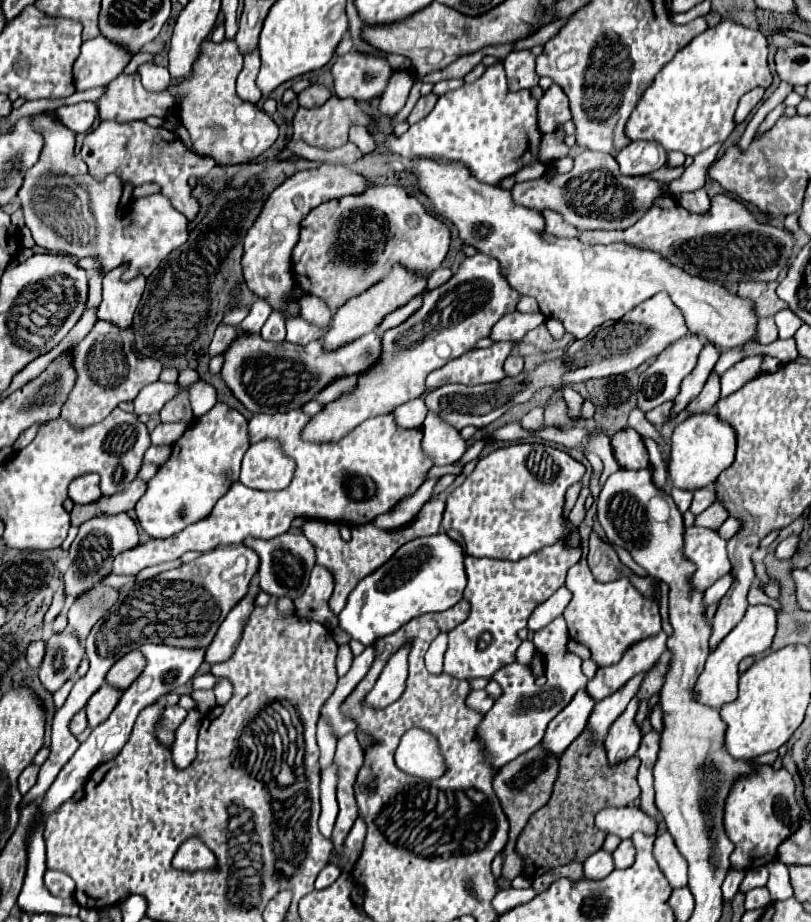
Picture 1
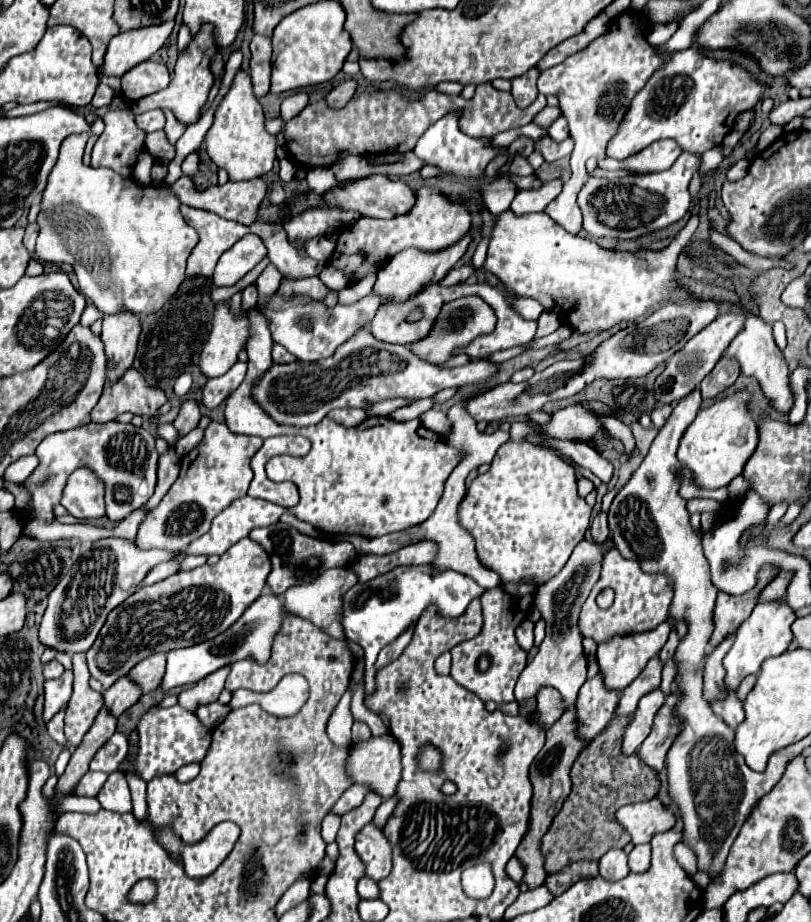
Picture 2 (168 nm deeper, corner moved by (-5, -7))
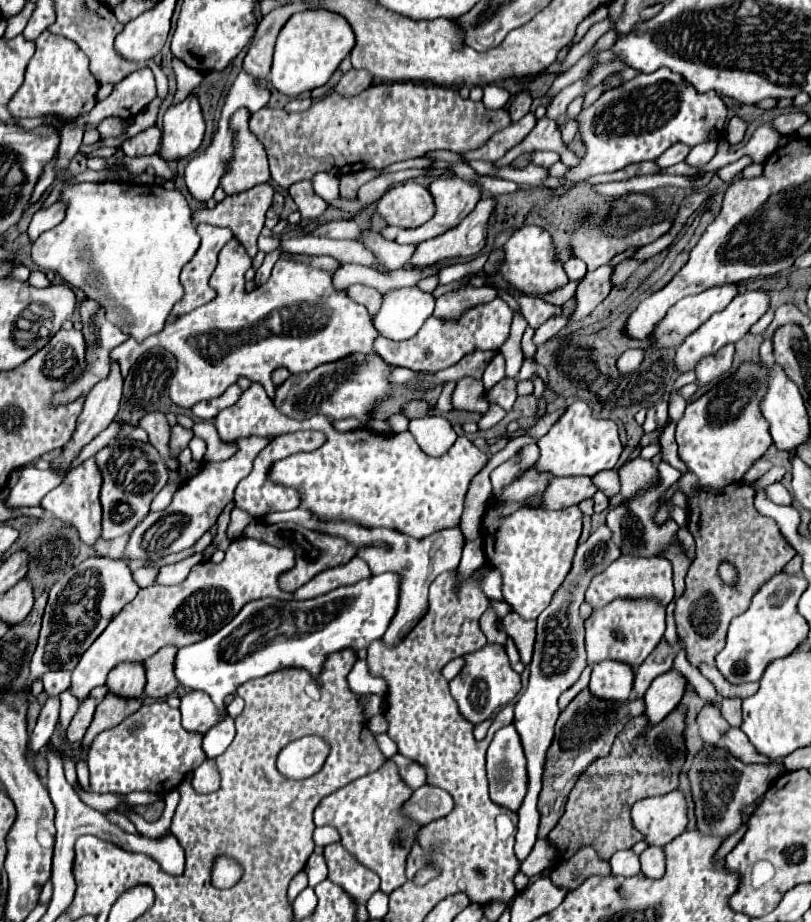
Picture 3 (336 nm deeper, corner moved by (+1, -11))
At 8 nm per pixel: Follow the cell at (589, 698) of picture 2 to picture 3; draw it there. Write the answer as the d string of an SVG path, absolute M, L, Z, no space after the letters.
M603 661L593 667L589 693L609 703L625 703L633 685L633 669L617 661Z

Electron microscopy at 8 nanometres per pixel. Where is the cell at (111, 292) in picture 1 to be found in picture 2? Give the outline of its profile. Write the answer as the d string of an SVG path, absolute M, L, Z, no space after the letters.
M129 311L103 317L101 339L105 343L105 353L107 353L109 383L115 383L117 377L123 375L123 371L133 367L139 333L141 333L139 317Z

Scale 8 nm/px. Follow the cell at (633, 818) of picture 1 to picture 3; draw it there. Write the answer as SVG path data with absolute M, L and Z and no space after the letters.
M671 791L667 795L659 795L659 797L647 797L637 801L631 807L631 821L633 827L643 835L643 841L647 845L665 845L669 843L673 837L677 837L677 833L685 831L687 827L687 803L681 795L681 791Z

